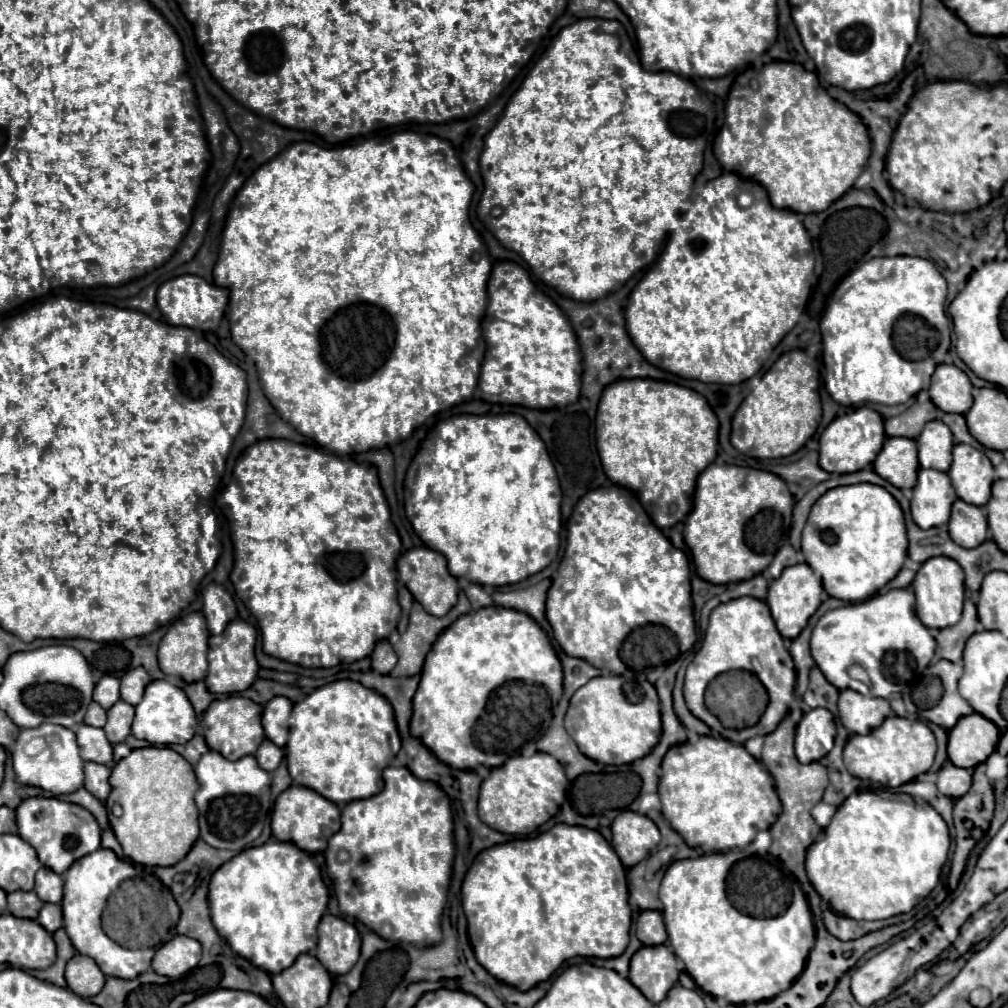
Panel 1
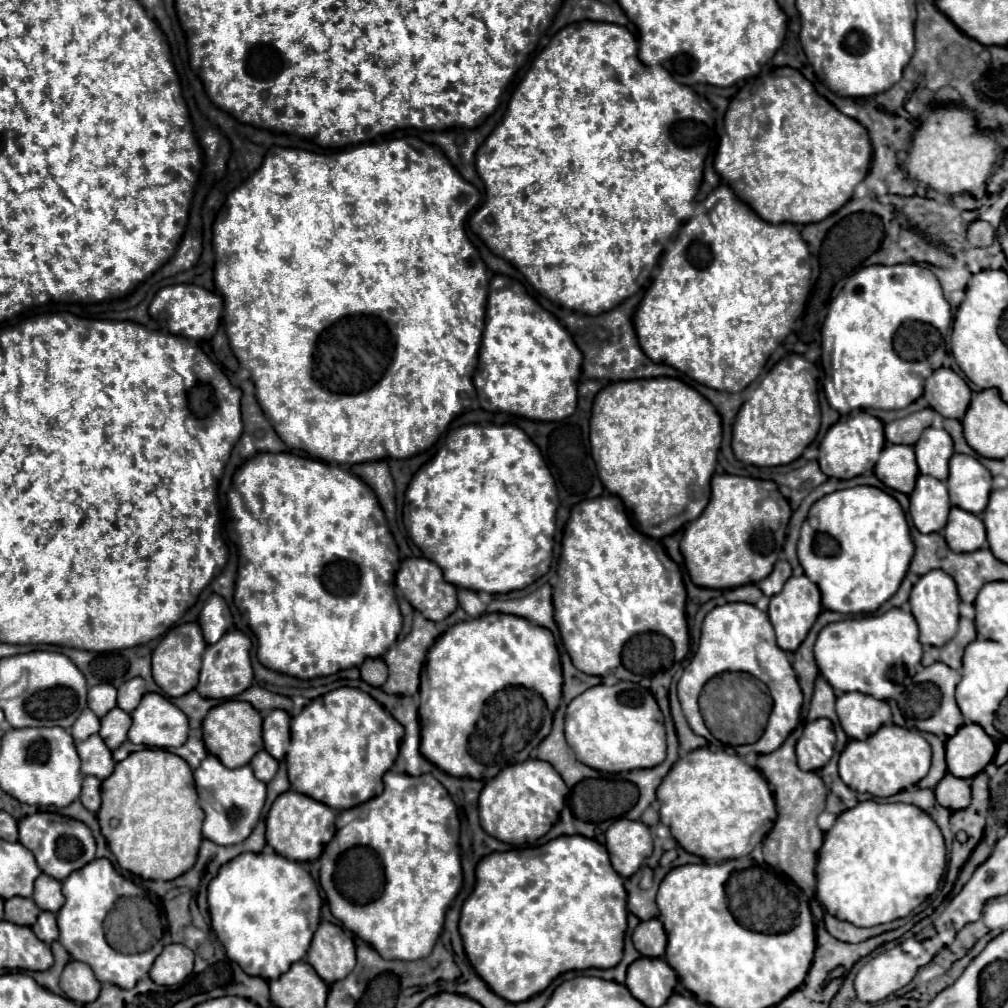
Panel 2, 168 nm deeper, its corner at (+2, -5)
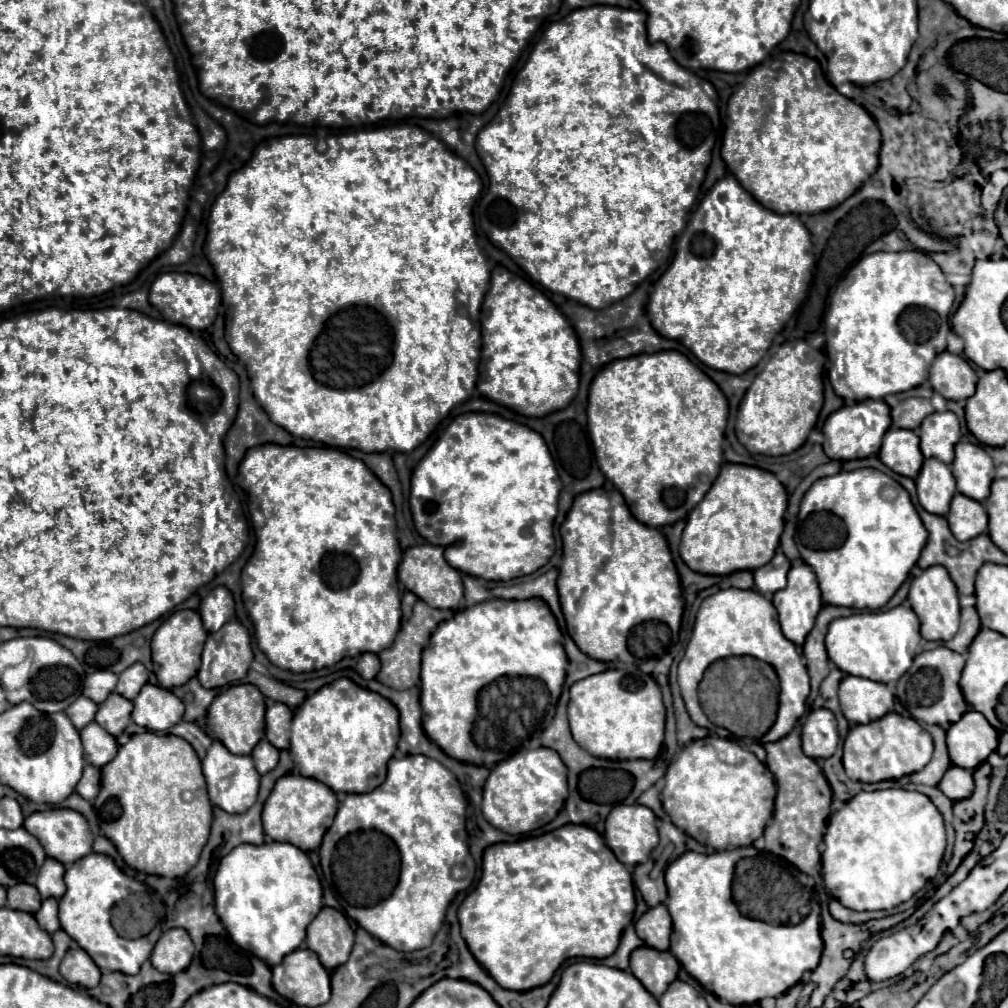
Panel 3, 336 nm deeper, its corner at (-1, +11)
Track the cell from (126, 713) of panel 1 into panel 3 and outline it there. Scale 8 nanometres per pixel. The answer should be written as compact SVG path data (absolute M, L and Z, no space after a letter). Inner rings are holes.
M112 692L100 706L96 712L96 722L112 736L120 736L124 732L124 728L130 722L130 714L132 714L132 702L126 700L124 696Z

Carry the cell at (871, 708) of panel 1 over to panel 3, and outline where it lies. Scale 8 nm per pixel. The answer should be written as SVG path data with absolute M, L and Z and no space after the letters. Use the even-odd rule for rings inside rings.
M844 676L840 682L840 708L848 722L868 724L892 712L894 694L886 684L858 676Z

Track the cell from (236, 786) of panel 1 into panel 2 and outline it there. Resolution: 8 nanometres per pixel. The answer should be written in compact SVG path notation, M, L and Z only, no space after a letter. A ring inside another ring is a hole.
M207 756L195 770L195 786L199 804L205 812L203 836L219 846L235 846L247 840L261 818L261 810L267 796L267 786L253 776L249 764L229 770L215 756Z

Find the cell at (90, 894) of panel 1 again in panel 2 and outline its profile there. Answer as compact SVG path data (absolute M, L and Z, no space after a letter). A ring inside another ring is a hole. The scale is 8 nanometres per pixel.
M97 858L89 864L85 864L85 868L79 868L77 872L71 872L62 883L62 892L65 896L65 904L63 908L57 912L57 926L59 926L59 942L65 946L65 950L79 962L85 962L93 968L95 972L95 978L99 982L111 982L111 984L117 984L121 988L133 988L141 978L145 978L151 970L151 964L153 964L153 956L155 952L149 956L149 958L139 958L139 954L133 954L133 956L125 956L125 954L119 954L115 952L105 936L103 936L103 920L107 916L107 912L111 910L111 906L115 904L117 898L121 896L146 896L147 892L125 876L117 874L117 870L111 866L111 862L107 858Z

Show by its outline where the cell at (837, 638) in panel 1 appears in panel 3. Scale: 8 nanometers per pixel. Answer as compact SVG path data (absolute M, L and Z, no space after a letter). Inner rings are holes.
M906 604L882 612L862 612L848 618L838 618L826 634L826 650L830 660L846 674L868 678L874 682L898 680L910 666L920 642L920 622L914 610Z

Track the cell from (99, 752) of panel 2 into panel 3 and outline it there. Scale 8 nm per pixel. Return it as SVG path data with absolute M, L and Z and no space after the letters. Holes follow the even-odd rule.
M96 722L82 728L80 738L84 748L84 760L88 764L96 764L96 768L102 768L104 764L108 764L118 752L116 740L108 732L104 732L104 728L100 728Z

